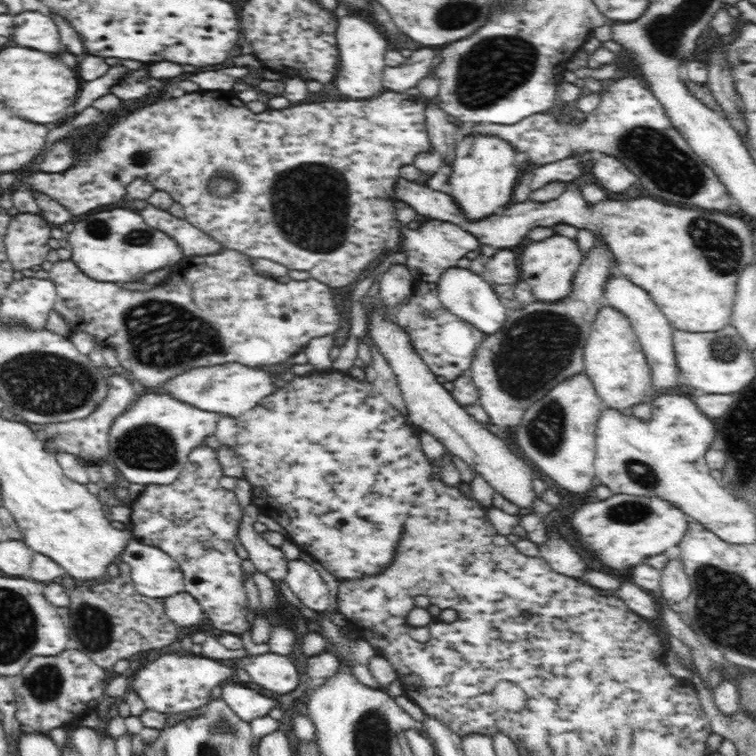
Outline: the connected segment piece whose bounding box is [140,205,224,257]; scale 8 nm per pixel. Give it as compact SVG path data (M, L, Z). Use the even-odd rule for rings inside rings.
M149 205L148 208L140 211L140 216L150 227L161 229L162 232L174 236L173 239L180 245L186 257L214 254L224 249L220 243L186 219L176 218L169 212L154 206Z

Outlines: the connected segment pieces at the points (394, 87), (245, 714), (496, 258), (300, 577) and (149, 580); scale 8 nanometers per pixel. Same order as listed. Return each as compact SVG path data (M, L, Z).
M420 48L416 50L404 66L388 68L384 70L384 88L392 92L404 92L408 88L414 88L418 80L430 74L430 66L436 58L436 52L432 48Z
M238 684L221 687L221 699L246 722L260 716L276 714L274 700Z
M516 248L500 249L494 256L485 260L486 272L482 274L482 279L488 283L515 285L522 280L518 269L518 258L516 258Z
M302 559L289 560L285 580L300 602L318 613L331 606L330 589L324 579L308 562Z
M130 538L119 558L131 568L131 580L140 595L165 599L185 591L180 565L160 548Z

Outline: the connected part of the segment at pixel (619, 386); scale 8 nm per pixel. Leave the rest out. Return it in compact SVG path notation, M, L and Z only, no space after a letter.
M605 304L591 324L591 334L584 347L585 373L608 409L630 411L636 404L648 402L651 394L651 368L630 319L623 312Z

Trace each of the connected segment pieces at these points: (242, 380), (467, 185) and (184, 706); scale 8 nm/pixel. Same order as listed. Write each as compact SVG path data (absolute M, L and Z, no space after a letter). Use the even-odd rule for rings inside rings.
M240 363L218 364L211 367L187 369L180 376L171 377L164 386L174 398L203 411L221 413L223 416L240 417L246 410L254 408L264 396L276 392L274 378L278 378L263 369L242 366Z
M461 135L454 168L449 176L452 196L456 198L456 205L468 222L480 222L494 215L498 207L505 207L513 201L514 188L521 176L519 159L518 152L498 136Z
M166 654L146 664L136 674L136 680L130 680L129 689L138 693L138 696L145 702L146 708L168 716L176 716L180 712L188 712L188 710L208 704L212 690L220 687L224 680L234 678L236 674L238 674L237 669L226 662L218 664L210 658Z

